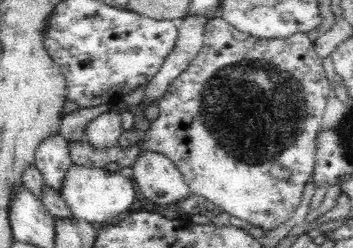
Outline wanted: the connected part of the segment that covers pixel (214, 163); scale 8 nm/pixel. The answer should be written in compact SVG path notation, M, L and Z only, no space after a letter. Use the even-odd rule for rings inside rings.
M221 16L212 18L212 20L209 20L205 24L203 39L203 46L200 52L198 52L198 56L195 56L192 62L186 67L186 70L183 70L170 83L166 94L157 102L159 115L156 119L150 120L149 129L144 131L143 138L138 140L136 145L125 149L121 149L118 145L112 146L112 148L94 148L88 144L87 140L68 142L72 164L106 169L109 162L117 162L121 168L124 166L132 167L132 163L142 151L160 153L168 157L176 165L176 168L182 173L193 195L202 196L206 200L210 200L212 204L221 208L223 212L228 212L230 216L246 220L246 222L263 228L265 231L274 230L283 222L286 222L290 218L290 214L299 207L305 189L304 186L310 180L315 167L315 140L316 136L318 136L318 130L320 130L324 107L328 100L328 93L332 92L326 72L322 66L322 59L314 51L314 44L306 33L294 33L289 37L269 38L270 40L265 40L264 38L256 38L235 29Z

